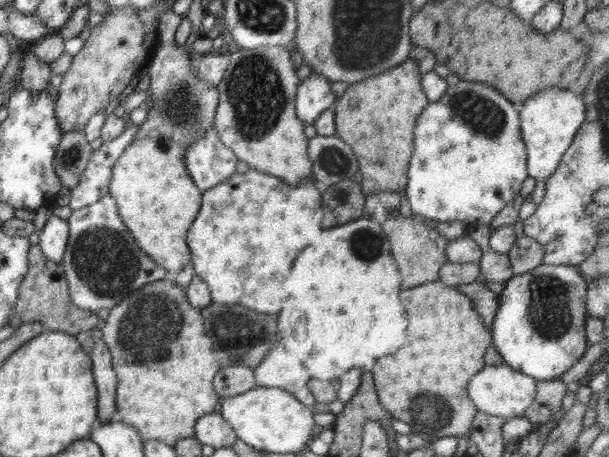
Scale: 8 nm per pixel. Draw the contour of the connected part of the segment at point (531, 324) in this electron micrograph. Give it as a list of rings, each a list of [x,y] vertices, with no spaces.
[[[541,263],[529,272],[513,275],[500,292],[500,301],[491,328],[492,345],[501,355],[503,362],[511,368],[533,377],[538,381],[559,379],[575,364],[587,350],[585,325],[586,285],[576,265],[554,265]]]

